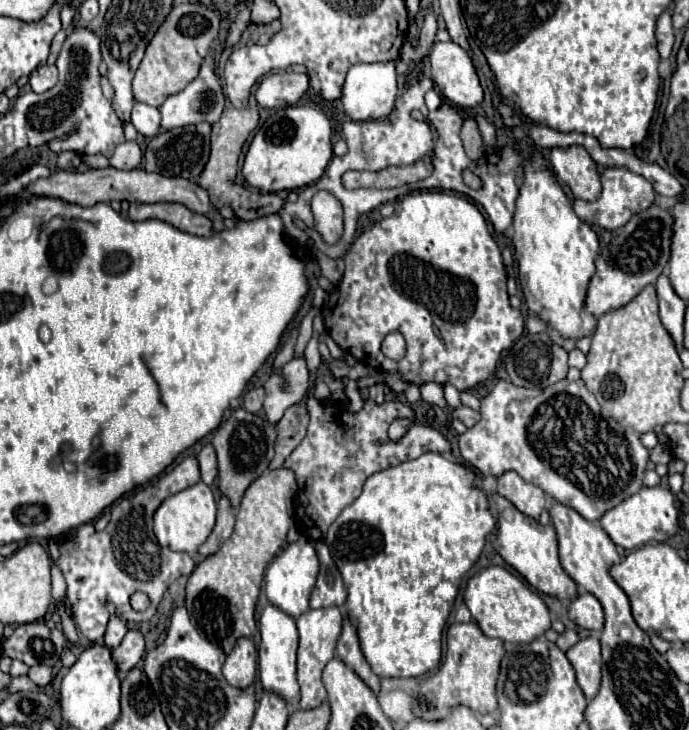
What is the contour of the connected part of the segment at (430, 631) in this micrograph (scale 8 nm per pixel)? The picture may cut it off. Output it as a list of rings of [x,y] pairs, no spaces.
[[[426,452],[416,460],[372,474],[362,494],[332,522],[324,542],[344,578],[348,590],[346,608],[356,622],[362,652],[380,678],[420,676],[438,666],[442,628],[458,594],[460,580],[478,560],[494,524],[488,496],[476,484],[474,470],[450,462],[440,452]]]

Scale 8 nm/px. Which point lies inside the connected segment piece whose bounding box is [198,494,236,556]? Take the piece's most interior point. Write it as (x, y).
(224, 527)

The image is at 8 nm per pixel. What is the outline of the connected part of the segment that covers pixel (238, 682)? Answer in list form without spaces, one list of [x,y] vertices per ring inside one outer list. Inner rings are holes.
[[[238,638],[236,646],[226,656],[226,662],[222,666],[224,678],[234,688],[246,688],[254,682],[256,662],[258,662],[258,650],[254,642],[250,638]]]

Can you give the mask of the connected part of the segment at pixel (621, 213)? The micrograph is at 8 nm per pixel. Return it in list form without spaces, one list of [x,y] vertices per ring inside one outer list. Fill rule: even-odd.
[[[606,168],[602,172],[602,196],[596,202],[574,200],[574,210],[590,226],[600,226],[604,230],[616,230],[624,226],[638,212],[644,212],[646,208],[650,208],[654,198],[656,198],[654,188],[644,176],[638,176],[630,172],[628,168]]]

